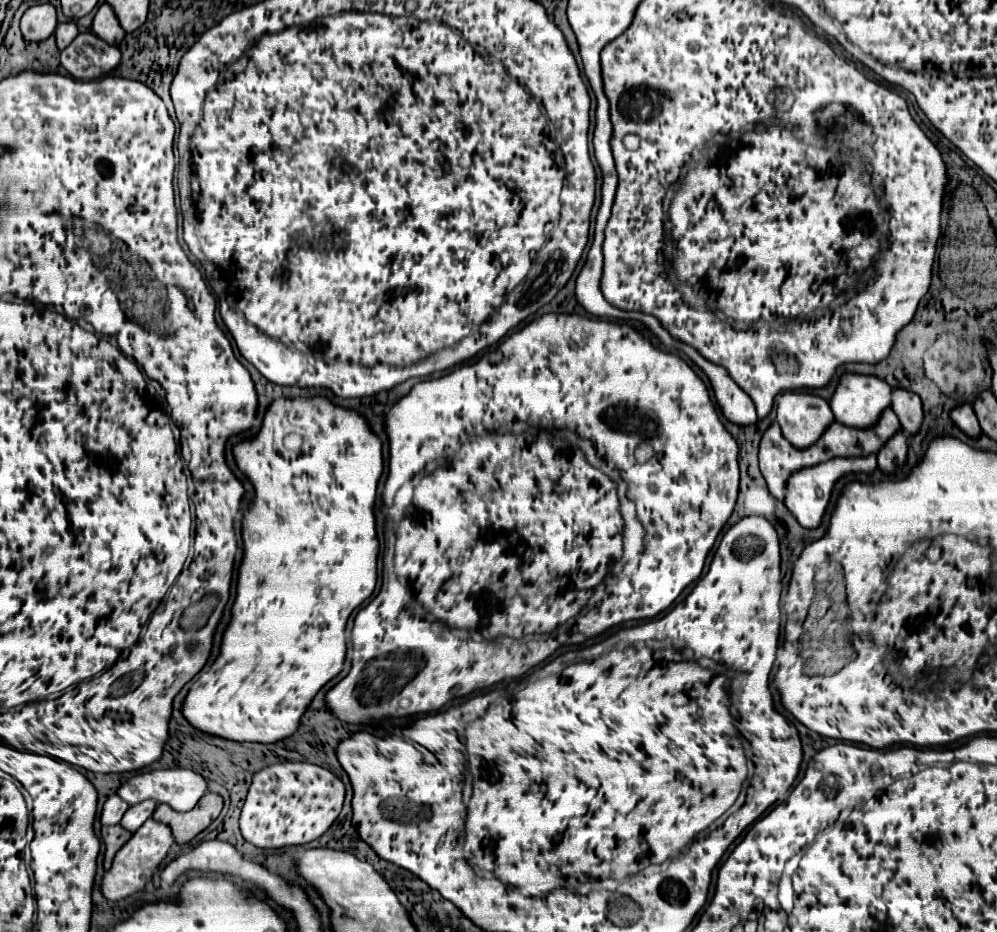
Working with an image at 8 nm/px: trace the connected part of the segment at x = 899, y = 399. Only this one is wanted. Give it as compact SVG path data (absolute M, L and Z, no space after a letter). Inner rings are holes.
M892 388L892 410L896 412L906 434L918 432L922 422L922 402L918 394L902 388Z

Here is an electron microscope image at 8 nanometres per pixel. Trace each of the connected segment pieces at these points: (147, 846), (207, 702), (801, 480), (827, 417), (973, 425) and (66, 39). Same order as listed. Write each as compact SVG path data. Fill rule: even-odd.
M154 818L146 820L138 832L132 834L132 840L128 840L116 854L114 864L110 870L106 870L104 880L102 880L102 894L108 900L124 900L140 890L144 890L146 882L152 880L154 872L158 870L158 866L162 864L162 860L166 858L170 846L174 844L174 836L168 824L160 824Z
M298 398L298 400L292 400L292 402L290 400L276 400L264 416L262 430L256 434L256 438L236 444L234 446L234 456L236 456L238 468L252 480L254 490L256 490L256 498L254 498L252 506L248 508L248 512L244 514L244 520L242 520L244 560L242 560L240 572L238 572L238 590L236 590L236 602L234 602L234 608L232 608L232 622L224 632L220 656L214 660L212 666L206 668L206 672L200 672L194 678L182 710L184 710L184 716L188 718L188 722L202 732L222 736L222 738L228 738L228 740L236 740L236 742L270 744L270 742L278 742L278 740L296 732L300 716L304 714L304 710L310 704L310 700L314 698L314 694L342 670L344 658L346 658L346 636L344 636L346 620L352 614L352 610L358 608L374 592L379 553L374 505L378 481L383 471L382 442L380 442L378 436L374 436L370 432L366 420L360 414L356 414L352 410L344 410L340 406L332 406L326 398L310 398L310 400ZM288 434L300 434L302 436L304 442L298 450L288 450L284 446L282 440Z
M874 454L852 456L852 458L832 458L828 462L822 462L820 466L808 466L808 470L798 470L796 474L792 474L792 478L788 478L788 490L786 490L784 504L804 528L816 528L822 520L826 506L828 506L834 482L848 472L872 472L874 468L876 468L876 456Z
M786 392L778 398L778 416L776 416L784 438L796 446L812 446L822 432L832 424L834 414L828 402L816 394Z
M960 404L956 406L952 412L950 412L950 418L954 420L954 424L964 430L968 436L980 436L980 426L978 426L978 420L976 420L976 414L972 410L970 404Z
M68 20L68 22L60 24L60 26L56 28L56 42L58 42L58 48L64 50L76 36L78 36L78 26L74 24L74 20Z

